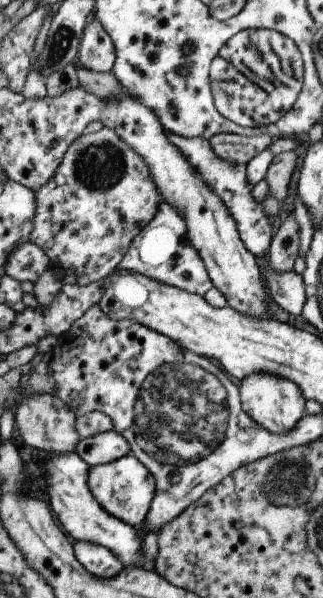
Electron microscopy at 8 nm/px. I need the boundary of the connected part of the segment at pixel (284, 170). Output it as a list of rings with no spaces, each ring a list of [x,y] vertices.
[[[284,151],[275,154],[267,171],[264,173],[264,180],[267,182],[267,190],[279,202],[286,198],[288,182],[292,178],[292,172],[296,168],[296,153]]]

